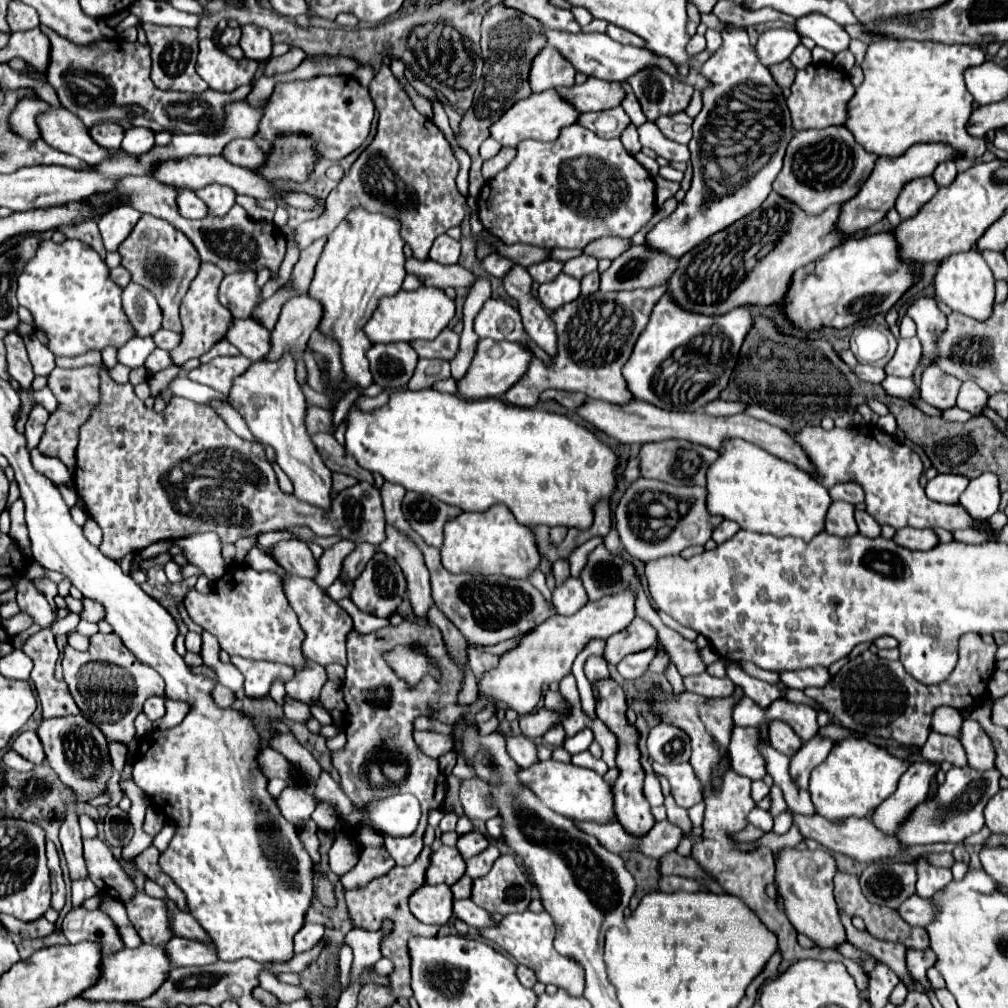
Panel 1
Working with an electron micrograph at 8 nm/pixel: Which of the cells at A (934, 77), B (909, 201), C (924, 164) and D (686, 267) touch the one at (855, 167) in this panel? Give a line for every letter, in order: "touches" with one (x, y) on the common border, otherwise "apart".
A: touches (858, 143)
B: apart
C: touches (862, 183)
D: touches (800, 207)

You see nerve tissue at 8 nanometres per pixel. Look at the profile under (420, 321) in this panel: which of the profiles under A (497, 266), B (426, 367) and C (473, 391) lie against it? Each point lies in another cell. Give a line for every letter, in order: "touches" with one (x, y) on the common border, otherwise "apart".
A: apart
B: apart
C: apart

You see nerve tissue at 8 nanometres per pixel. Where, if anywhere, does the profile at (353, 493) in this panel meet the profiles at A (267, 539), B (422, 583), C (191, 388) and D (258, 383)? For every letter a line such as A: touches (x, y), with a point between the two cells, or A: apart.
A: touches (270, 531)
B: touches (385, 534)
C: touches (190, 399)
D: touches (312, 504)

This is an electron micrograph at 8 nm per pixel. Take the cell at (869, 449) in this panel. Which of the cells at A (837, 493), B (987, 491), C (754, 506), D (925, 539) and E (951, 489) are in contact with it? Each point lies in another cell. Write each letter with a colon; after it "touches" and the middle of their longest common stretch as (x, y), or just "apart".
A: touches (855, 483)
B: touches (969, 513)
C: touches (820, 482)
D: touches (915, 527)
E: touches (937, 501)

